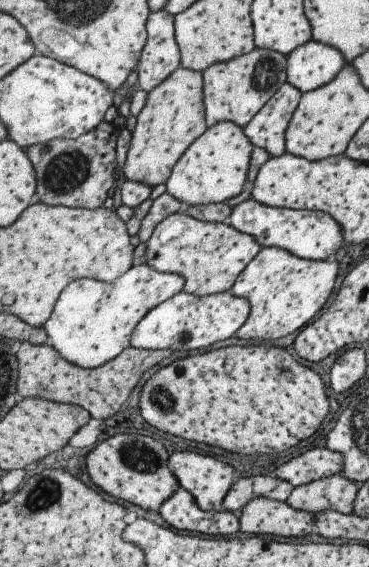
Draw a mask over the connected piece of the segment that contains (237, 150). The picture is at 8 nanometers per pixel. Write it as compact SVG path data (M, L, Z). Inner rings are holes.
M229 121L209 127L184 152L166 181L167 192L190 206L217 204L242 193L254 146L243 127Z

